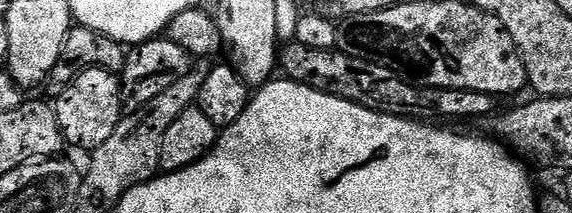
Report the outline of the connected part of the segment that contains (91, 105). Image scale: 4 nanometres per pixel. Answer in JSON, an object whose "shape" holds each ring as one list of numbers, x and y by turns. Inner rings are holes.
{"shape":[[84,69,69,84,58,90,53,108,57,123,68,146,93,151,113,135,117,123,124,116,123,99,119,91,120,78,104,69]]}

